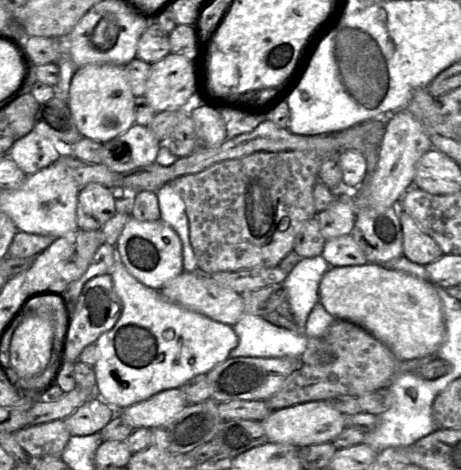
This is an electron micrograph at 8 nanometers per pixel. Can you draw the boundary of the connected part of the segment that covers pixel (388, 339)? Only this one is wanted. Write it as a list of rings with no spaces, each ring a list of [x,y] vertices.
[[[382,264],[330,267],[320,280],[319,302],[335,319],[350,322],[370,333],[385,344],[400,361],[436,354],[445,339],[443,306],[436,285],[430,280],[389,269]]]

